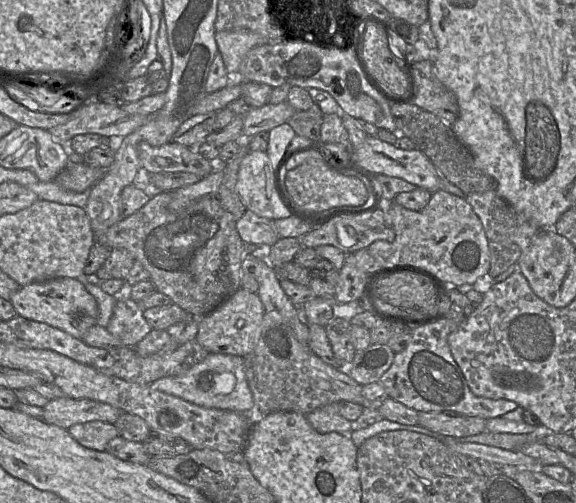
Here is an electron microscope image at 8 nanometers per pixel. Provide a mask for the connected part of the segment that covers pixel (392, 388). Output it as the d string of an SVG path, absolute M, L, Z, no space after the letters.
M443 317L436 322L412 328L409 344L395 354L391 366L380 378L380 384L389 398L418 412L453 411L485 420L502 417L518 407L514 401L478 397L470 391L448 344L448 336L462 321Z

